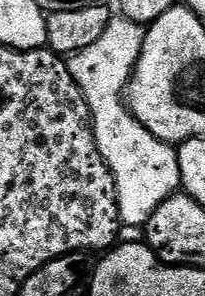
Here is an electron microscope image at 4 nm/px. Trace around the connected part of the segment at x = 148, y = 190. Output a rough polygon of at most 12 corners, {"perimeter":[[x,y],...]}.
{"perimeter":[[142,25],[67,60],[115,178],[123,244],[181,188],[177,148],[129,111]]}

